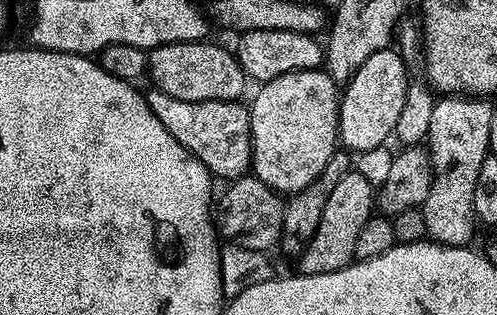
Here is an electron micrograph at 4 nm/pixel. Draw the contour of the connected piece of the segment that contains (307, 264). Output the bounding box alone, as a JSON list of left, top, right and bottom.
[297,170,375,274]

